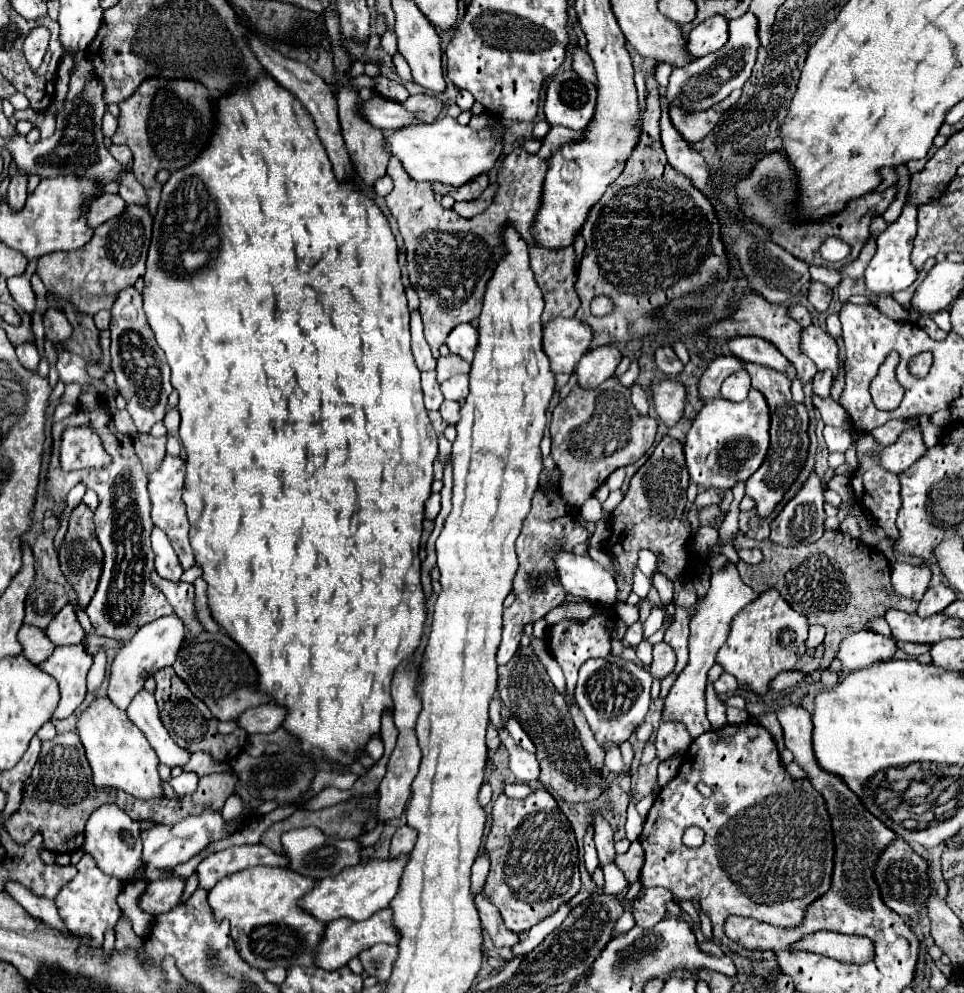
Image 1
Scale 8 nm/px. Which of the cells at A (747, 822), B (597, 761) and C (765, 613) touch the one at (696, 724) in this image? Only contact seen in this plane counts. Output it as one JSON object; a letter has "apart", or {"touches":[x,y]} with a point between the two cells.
{"A":{"touches":[701,734]},"B":"apart","C":{"touches":[729,627]}}

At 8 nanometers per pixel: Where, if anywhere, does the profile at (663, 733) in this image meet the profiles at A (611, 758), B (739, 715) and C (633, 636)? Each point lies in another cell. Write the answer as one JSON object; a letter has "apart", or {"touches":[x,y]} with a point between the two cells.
{"A":"apart","B":"apart","C":"apart"}

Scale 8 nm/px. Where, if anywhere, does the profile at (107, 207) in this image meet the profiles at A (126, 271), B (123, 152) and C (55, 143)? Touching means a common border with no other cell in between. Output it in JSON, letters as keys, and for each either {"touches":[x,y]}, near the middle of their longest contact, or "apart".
{"A":{"touches":[112,218]},"B":"apart","C":{"touches":[122,198]}}

